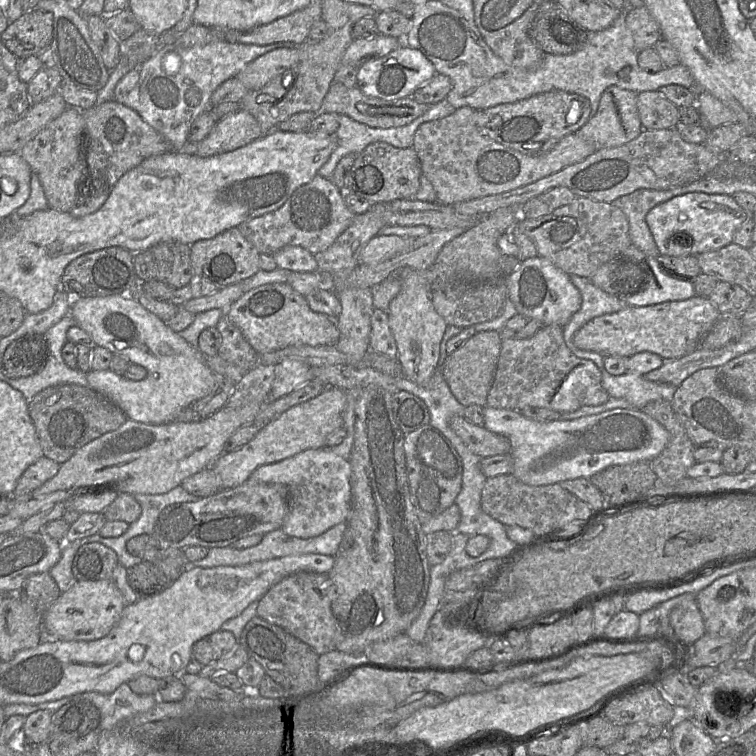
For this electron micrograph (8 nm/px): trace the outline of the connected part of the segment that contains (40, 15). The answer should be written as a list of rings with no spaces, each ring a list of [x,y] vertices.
[[[37,8],[24,12],[3,31],[2,43],[17,58],[38,55],[52,43],[53,19],[51,12]]]

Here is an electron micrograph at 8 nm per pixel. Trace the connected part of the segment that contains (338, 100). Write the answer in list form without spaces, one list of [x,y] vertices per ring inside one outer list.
[[[333,81],[330,84],[329,90],[319,108],[320,114],[323,112],[331,112],[344,114],[350,118],[366,124],[374,128],[391,128],[404,126],[416,118],[420,117],[431,108],[433,104],[421,104],[410,97],[405,97],[397,100],[384,100],[366,96],[362,93],[358,86],[346,87],[345,85]]]

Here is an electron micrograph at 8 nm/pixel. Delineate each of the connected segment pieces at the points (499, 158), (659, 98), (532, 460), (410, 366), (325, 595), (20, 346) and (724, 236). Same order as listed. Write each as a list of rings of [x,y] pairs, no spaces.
[[[468,106],[457,108],[451,115],[421,124],[414,134],[413,149],[418,155],[423,175],[433,185],[437,197],[436,202],[455,205],[467,200],[502,194],[581,162],[598,150],[594,142],[572,133],[545,153],[534,156],[525,155],[481,134],[473,124],[475,111],[474,108]]]
[[[659,91],[640,92],[637,108],[643,130],[674,128],[680,122],[678,107]]]
[[[484,408],[483,427],[506,437],[511,445],[509,454],[513,460],[511,474],[524,484],[541,486],[577,478],[591,478],[596,473],[616,465],[639,461],[650,462],[667,446],[669,433],[658,421],[636,408],[612,409],[600,414],[579,417],[574,420],[538,422],[527,419],[520,411]]]
[[[404,268],[399,272],[401,289],[391,301],[388,310],[389,326],[397,345],[397,360],[402,366],[403,376],[418,385],[426,385],[439,367],[440,345],[448,327],[444,319],[436,312],[431,293],[424,275],[414,269]]]
[[[299,571],[284,577],[260,599],[257,615],[282,627],[321,655],[336,650],[336,621],[331,609],[328,574]]]
[[[45,333],[24,335],[6,348],[2,360],[2,373],[9,378],[31,376],[44,367],[48,355]]]
[[[691,192],[653,207],[645,220],[660,256],[696,257],[733,243],[741,225],[750,217],[751,214],[740,207],[733,196]]]

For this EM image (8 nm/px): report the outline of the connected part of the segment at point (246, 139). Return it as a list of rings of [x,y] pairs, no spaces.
[[[245,109],[218,120],[210,134],[197,142],[199,157],[211,157],[236,150],[259,139],[262,130],[255,117]]]

